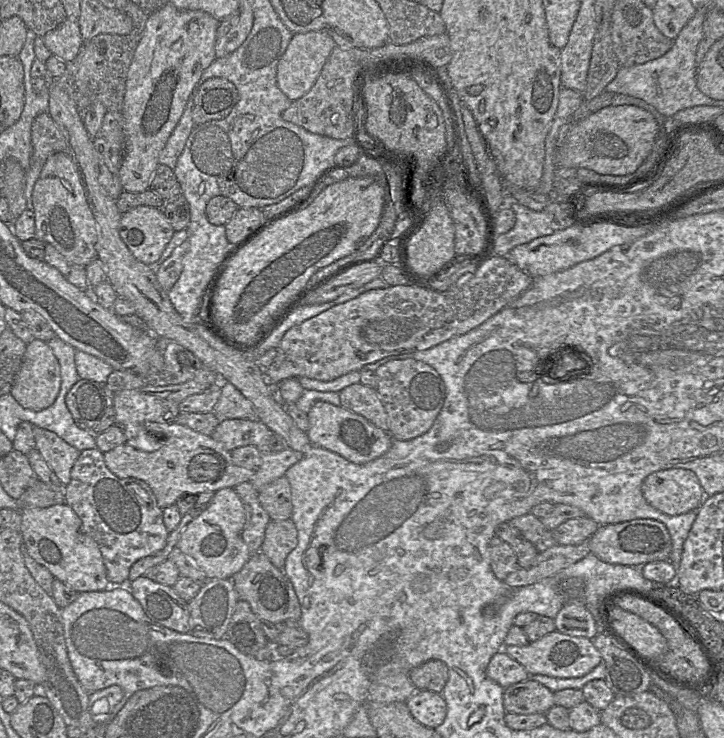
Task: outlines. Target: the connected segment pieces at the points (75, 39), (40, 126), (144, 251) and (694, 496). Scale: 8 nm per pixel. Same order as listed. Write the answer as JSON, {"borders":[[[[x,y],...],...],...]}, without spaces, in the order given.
{"borders":[[[[69,18],[43,35],[43,40],[51,54],[64,62],[72,61],[84,43],[77,19]]],[[[48,112],[39,114],[31,128],[33,160],[45,165],[47,159],[57,152],[69,152],[68,143]]],[[[137,206],[123,213],[119,223],[119,235],[136,259],[152,265],[156,263],[175,230],[161,208],[153,206]]],[[[685,468],[652,472],[643,481],[642,493],[651,506],[667,515],[699,509],[705,499],[697,475]]]]}

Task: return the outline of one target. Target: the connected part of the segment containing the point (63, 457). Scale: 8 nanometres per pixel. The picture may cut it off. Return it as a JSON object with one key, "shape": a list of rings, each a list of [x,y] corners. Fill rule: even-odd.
{"shape":[[[34,427],[35,449],[41,454],[59,483],[67,486],[71,479],[72,467],[81,451],[69,445],[57,434]]]}

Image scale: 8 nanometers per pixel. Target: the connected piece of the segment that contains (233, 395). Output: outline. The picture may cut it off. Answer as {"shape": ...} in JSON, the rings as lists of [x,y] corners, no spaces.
{"shape":[[[221,381],[220,398],[213,409],[219,421],[257,420],[254,405],[231,383]]]}

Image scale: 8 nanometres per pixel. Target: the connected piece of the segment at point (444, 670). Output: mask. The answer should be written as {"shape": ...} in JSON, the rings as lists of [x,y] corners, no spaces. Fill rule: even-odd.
{"shape":[[[438,659],[428,660],[409,671],[416,690],[441,693],[449,676],[447,665]]]}

